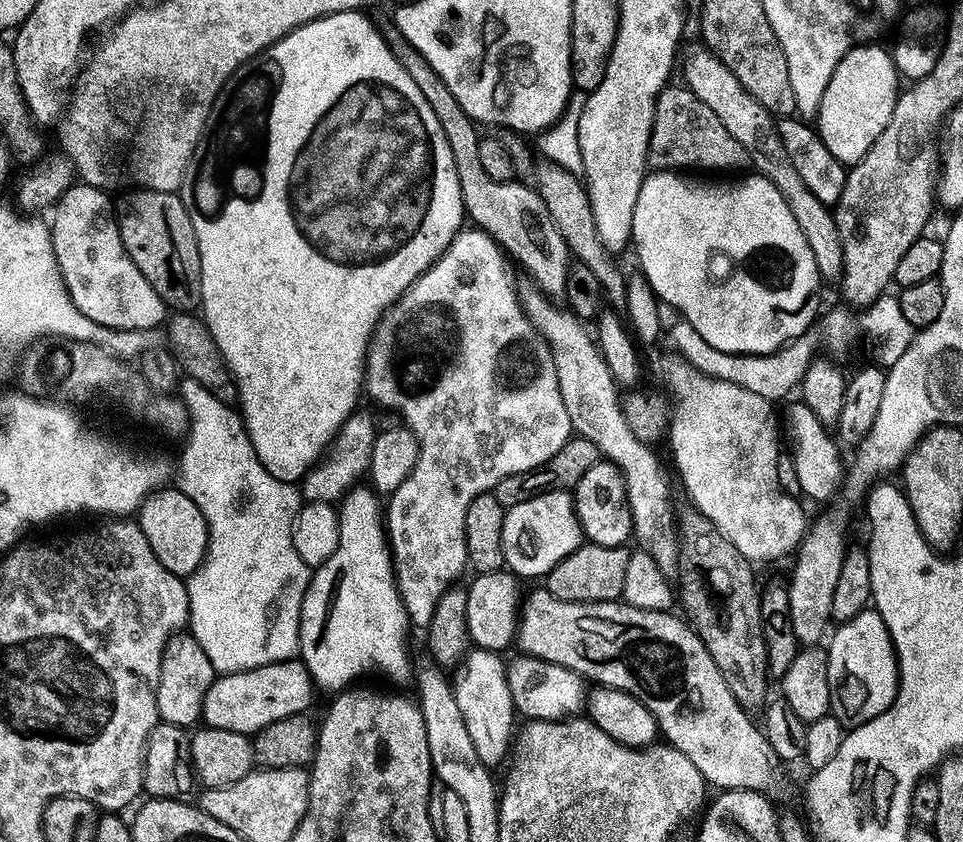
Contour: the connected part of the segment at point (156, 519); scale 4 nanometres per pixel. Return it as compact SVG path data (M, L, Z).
M161 487L144 499L138 509L138 523L146 534L155 556L171 573L181 578L193 574L204 558L208 545L208 527L202 510L194 506L179 487Z

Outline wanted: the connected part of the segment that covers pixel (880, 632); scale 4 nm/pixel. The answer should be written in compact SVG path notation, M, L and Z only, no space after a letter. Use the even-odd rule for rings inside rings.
M865 610L841 623L836 640L829 639L828 677L830 678L831 715L851 730L882 714L896 701L900 668L896 665L896 647L886 630L886 622L875 610Z

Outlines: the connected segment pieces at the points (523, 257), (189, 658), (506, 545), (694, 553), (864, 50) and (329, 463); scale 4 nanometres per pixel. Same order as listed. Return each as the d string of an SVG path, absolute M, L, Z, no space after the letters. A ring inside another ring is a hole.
M395 26L389 27L386 39L398 62L402 62L406 74L414 78L414 86L422 90L434 114L438 114L438 122L450 142L450 154L454 154L454 166L458 170L458 182L462 186L462 202L467 219L480 231L488 233L513 261L518 260L532 275L531 283L545 296L563 297L567 290L570 253L566 241L559 234L554 220L550 218L546 202L539 196L535 187L521 184L515 178L500 182L486 174L482 161L478 159L481 133L476 133L477 125L466 114L466 110L458 106L458 98L450 94L446 82L442 82L442 78L434 74L426 58L410 44L399 29Z
M187 631L175 633L166 642L162 654L156 687L157 717L165 724L177 724L182 729L187 729L188 724L195 725L201 719L200 711L206 698L206 690L210 690L217 675L210 658L206 658L206 650L202 650L199 642Z
M549 490L539 496L531 496L526 502L518 502L513 508L507 509L502 522L502 550L504 563L517 577L540 576L547 577L548 571L562 558L569 556L582 543L580 523L576 517L576 506L573 497L564 490Z
M695 510L679 517L678 533L678 596L682 598L687 617L726 678L735 700L746 710L759 709L767 701L770 675L760 594L754 584L755 567L718 533L709 519Z
M876 42L856 45L838 66L834 66L834 74L830 74L830 82L826 82L826 94L822 94L822 102L816 111L814 127L822 142L826 142L826 150L830 150L840 164L857 164L866 150L874 146L878 134L886 130L896 105L896 80L898 73L891 51L887 47L879 48Z
M358 410L348 416L320 460L309 468L304 479L301 480L301 497L305 501L326 501L331 504L343 499L359 481L357 479L367 473L377 433L378 426L370 413Z

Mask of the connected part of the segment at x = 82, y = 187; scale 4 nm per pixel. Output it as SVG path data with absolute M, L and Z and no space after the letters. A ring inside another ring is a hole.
M73 182L56 201L54 211L51 213L53 216L50 217L50 227L58 270L61 272L65 288L74 306L94 323L120 330L146 332L159 329L159 324L161 323L161 327L166 320L164 299L157 294L154 286L150 286L150 282L146 282L146 278L142 278L142 270L138 270L130 254L126 254L126 246L122 246L122 234L118 230L114 200L113 197L108 196L111 195L103 188L95 188L83 182Z

